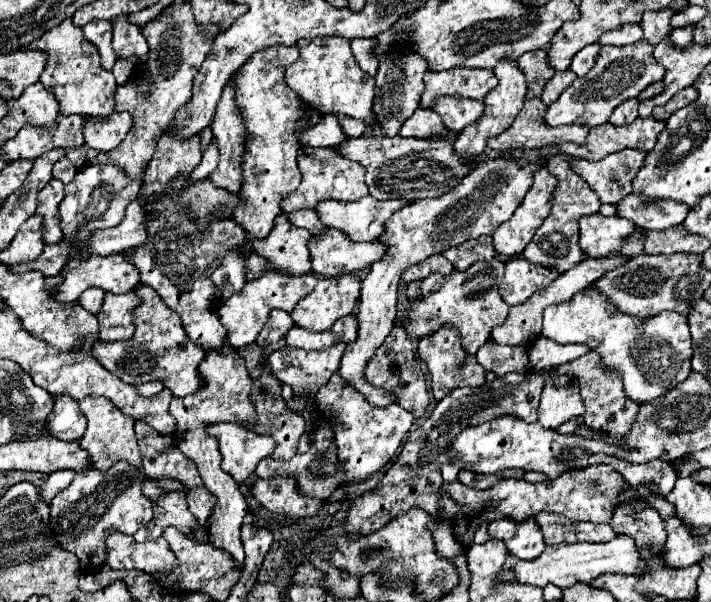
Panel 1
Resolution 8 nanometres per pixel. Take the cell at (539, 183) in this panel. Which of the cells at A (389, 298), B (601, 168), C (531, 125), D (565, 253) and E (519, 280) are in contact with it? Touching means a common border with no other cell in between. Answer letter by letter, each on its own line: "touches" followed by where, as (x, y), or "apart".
A: touches (521, 201)
B: apart
C: apart
D: touches (550, 208)
E: touches (513, 257)

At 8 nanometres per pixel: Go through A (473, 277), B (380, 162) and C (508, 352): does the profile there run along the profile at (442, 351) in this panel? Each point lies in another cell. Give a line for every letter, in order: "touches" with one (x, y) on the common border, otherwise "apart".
A: touches (455, 330)
B: apart
C: touches (481, 365)

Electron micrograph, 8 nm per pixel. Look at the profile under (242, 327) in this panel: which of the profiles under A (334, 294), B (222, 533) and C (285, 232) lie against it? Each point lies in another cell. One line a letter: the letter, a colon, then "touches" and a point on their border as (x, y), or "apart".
A: touches (305, 295)
B: touches (231, 345)
C: touches (289, 274)

